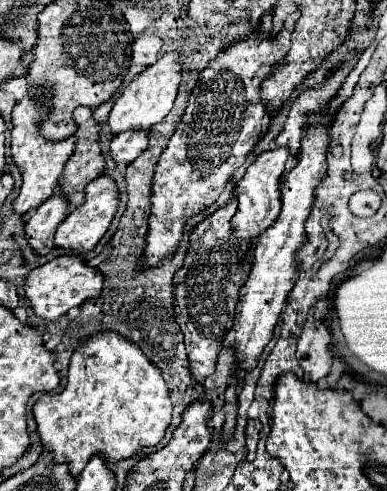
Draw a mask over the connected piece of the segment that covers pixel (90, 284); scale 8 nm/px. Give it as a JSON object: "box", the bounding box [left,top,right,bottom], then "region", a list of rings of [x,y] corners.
{"box":[25,255,103,321],"region":[[[63,255],[29,271],[25,279],[25,297],[29,299],[37,317],[53,321],[65,315],[71,307],[81,305],[89,297],[97,297],[101,291],[101,285],[103,285],[103,277],[99,271],[87,267],[81,257]]]}

